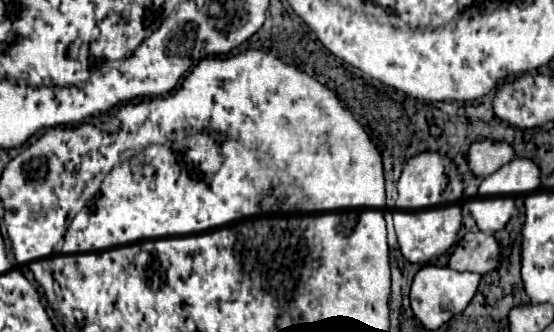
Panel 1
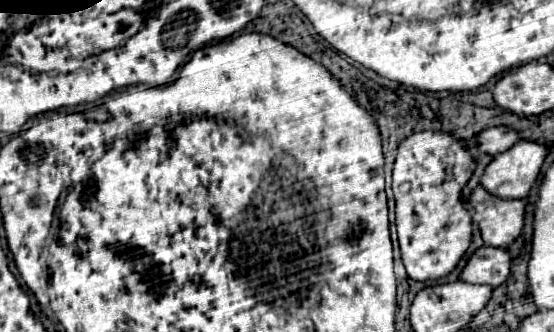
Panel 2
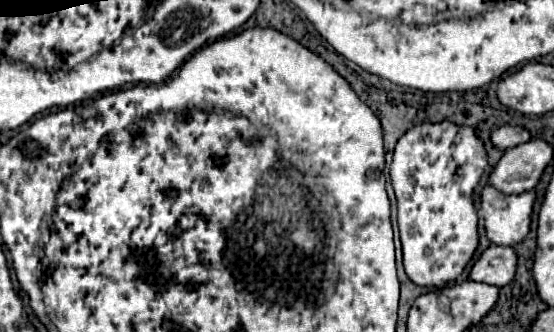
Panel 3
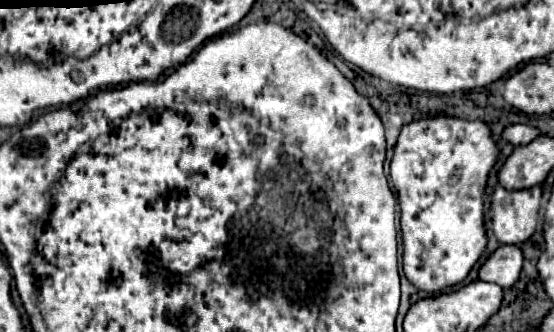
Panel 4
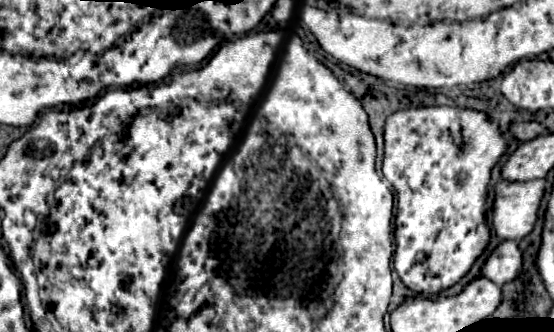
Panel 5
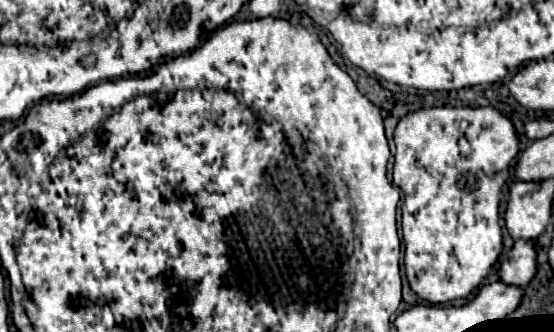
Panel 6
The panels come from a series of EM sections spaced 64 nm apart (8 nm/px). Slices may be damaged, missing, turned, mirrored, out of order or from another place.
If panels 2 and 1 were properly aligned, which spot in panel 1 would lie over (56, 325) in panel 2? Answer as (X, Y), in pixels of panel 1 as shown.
(54, 318)

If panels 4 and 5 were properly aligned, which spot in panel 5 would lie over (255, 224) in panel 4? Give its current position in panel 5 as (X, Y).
(242, 219)

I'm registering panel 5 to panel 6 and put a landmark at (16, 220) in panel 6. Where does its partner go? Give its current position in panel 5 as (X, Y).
(24, 223)

